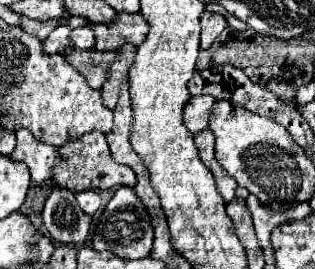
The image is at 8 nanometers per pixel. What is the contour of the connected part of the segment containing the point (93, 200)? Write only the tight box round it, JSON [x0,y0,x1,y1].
[76,191,100,215]

